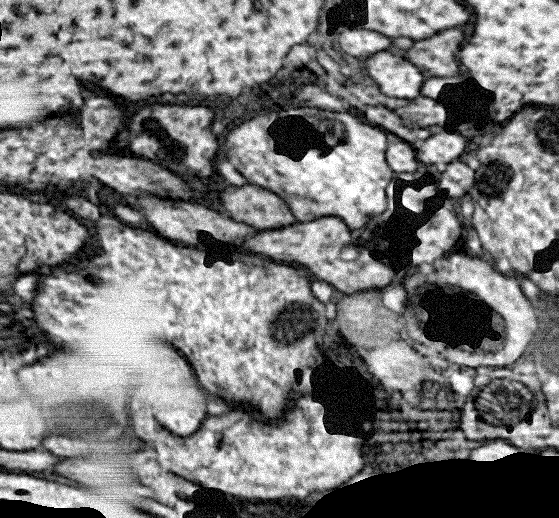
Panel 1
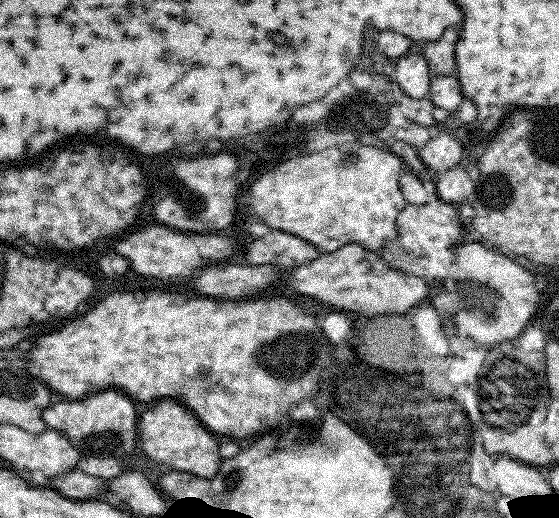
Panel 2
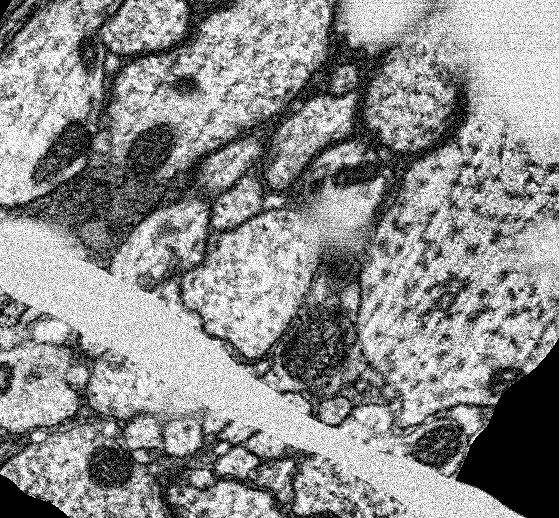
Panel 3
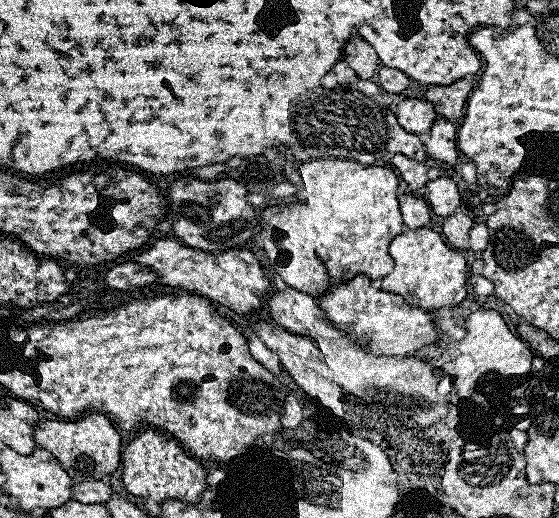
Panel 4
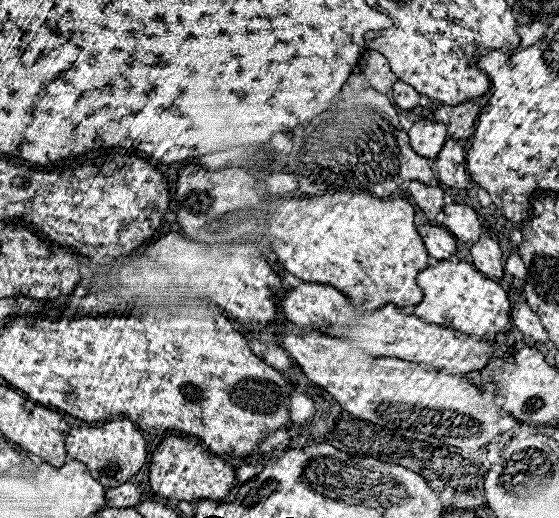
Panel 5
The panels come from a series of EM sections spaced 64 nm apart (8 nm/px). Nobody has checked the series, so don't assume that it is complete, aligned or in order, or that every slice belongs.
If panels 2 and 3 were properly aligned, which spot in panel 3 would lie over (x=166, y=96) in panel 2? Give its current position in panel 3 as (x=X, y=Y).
(x=444, y=199)

